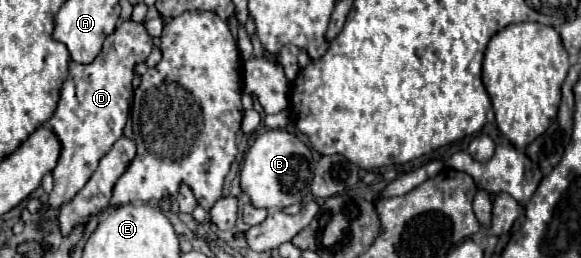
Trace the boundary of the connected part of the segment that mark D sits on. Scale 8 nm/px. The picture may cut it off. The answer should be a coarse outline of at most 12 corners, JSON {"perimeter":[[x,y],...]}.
{"perimeter":[[126,20],[70,62],[50,126],[62,142],[46,218],[94,174],[129,118],[152,36]]}

